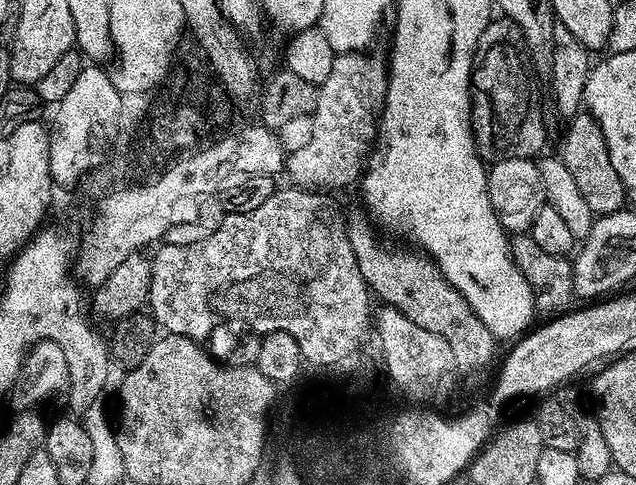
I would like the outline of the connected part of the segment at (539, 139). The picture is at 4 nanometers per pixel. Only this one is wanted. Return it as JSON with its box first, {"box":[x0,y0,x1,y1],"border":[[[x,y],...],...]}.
{"box":[472,17,548,163],"border":[[[504,17],[502,19],[494,19],[488,23],[488,26],[482,32],[482,36],[478,40],[478,48],[474,52],[474,60],[472,61],[472,137],[476,143],[476,150],[485,163],[501,162],[502,160],[510,160],[511,158],[531,158],[535,159],[541,153],[540,149],[544,146],[548,134],[544,131],[544,114],[540,111],[540,106],[536,103],[536,98],[532,95],[532,76],[533,71],[530,69],[529,63],[526,61],[524,46],[524,38],[520,34],[519,28],[510,19]]]}

